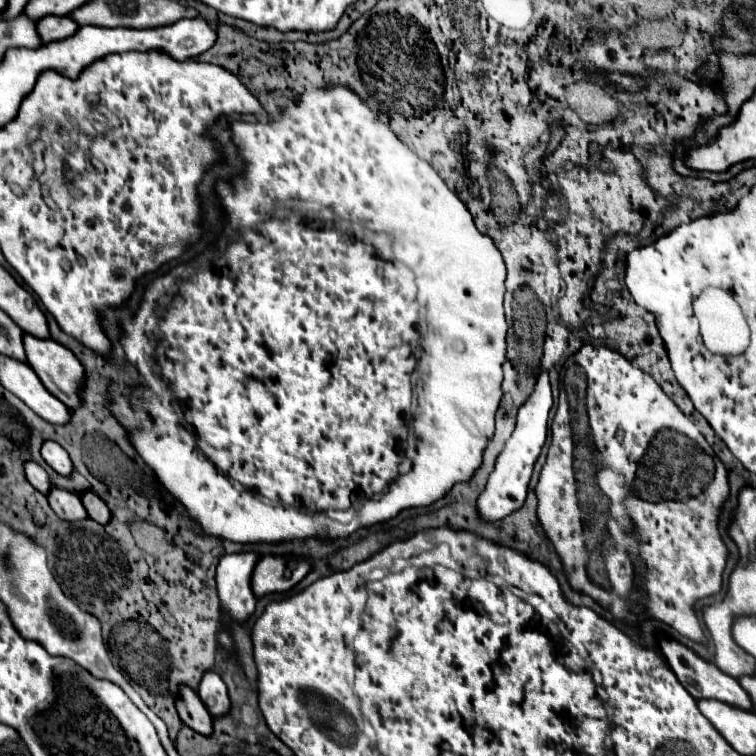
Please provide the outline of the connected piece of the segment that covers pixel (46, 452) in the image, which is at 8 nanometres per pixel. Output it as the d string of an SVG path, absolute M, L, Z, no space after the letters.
M47 440L47 442L43 444L43 448L41 448L41 456L43 456L43 460L45 460L57 474L63 474L63 476L71 474L73 464L71 464L71 460L69 460L69 454L67 454L67 450L63 450L57 442Z

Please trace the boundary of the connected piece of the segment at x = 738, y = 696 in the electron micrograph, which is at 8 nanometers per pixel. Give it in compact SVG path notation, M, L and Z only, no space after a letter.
M659 638L659 646L671 666L671 670L675 672L677 680L683 684L683 688L687 688L687 692L695 698L695 700L701 700L701 698L711 698L711 700L719 700L719 702L725 702L729 706L735 706L735 708L741 708L741 710L749 710L753 712L753 702L749 698L749 694L741 688L739 680L737 678L731 678L729 674L721 672L715 664L711 662L705 662L703 658L699 658L695 652L691 652L689 648L685 648L683 644L675 642L675 640L667 640L667 638Z

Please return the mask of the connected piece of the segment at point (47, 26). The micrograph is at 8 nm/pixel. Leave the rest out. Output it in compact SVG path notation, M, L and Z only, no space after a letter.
M45 16L37 22L37 30L43 42L65 40L67 36L75 34L77 28L79 24L75 24L75 20L69 20L69 16Z

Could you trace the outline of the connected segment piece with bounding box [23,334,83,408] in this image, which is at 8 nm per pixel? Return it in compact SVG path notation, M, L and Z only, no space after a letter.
M23 334L23 338L27 364L35 370L43 386L65 406L79 406L77 390L83 382L83 366L75 354L51 338L41 340L29 334Z

